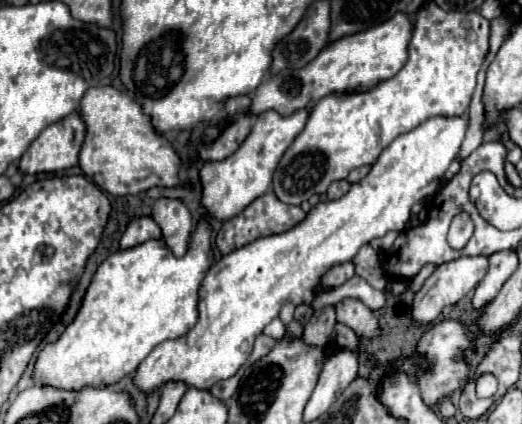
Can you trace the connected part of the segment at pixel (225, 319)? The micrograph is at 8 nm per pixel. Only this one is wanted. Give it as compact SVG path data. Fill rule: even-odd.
M464 116L428 118L416 130L398 136L380 154L380 158L376 160L376 166L372 166L370 174L364 180L360 180L358 184L352 184L348 194L344 194L338 200L326 200L326 202L316 204L308 212L306 220L288 232L254 240L254 242L234 250L232 254L222 256L208 270L208 274L204 276L204 280L200 284L200 300L198 300L200 316L198 316L196 326L188 334L184 334L176 340L168 340L168 342L160 344L158 348L154 348L144 358L144 362L138 366L136 376L134 376L134 386L142 394L150 396L156 390L160 390L162 386L166 386L168 382L184 382L186 386L194 386L198 390L210 390L216 382L232 378L240 370L240 366L248 360L248 356L252 354L256 336L264 330L266 324L270 324L270 320L274 320L278 316L278 312L284 304L284 298L292 300L294 304L300 304L300 302L308 304L308 294L314 294L314 288L320 284L320 278L328 268L332 268L334 264L340 264L340 262L350 262L362 244L366 244L374 238L380 238L390 230L402 232L406 228L412 206L418 200L432 196L438 190L438 182L440 182L442 174L448 170L450 162L458 156L458 150L464 142L466 130L468 130L468 120ZM288 262L298 262L298 264L308 264L308 266L304 266L304 270L292 268L292 274L288 276Z

